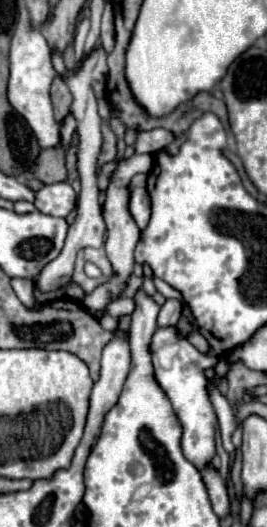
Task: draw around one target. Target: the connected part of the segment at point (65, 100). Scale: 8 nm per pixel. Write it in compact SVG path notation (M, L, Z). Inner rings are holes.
M57 76L51 86L51 102L55 110L55 120L61 122L69 114L69 108L71 108L71 92L67 84L61 80L61 76Z

